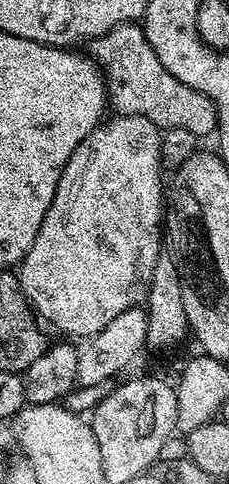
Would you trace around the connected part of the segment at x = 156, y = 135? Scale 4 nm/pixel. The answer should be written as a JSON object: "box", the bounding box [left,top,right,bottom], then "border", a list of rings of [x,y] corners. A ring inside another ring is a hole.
{"box":[19,116,163,339],"border":[[[113,116],[102,121],[91,131],[87,137],[75,148],[71,160],[63,168],[59,176],[59,184],[55,188],[55,196],[51,200],[51,208],[47,208],[47,216],[43,216],[43,224],[35,236],[35,244],[25,254],[25,259],[19,263],[19,281],[21,290],[33,307],[36,317],[42,323],[50,322],[57,330],[62,330],[65,334],[70,334],[70,339],[88,339],[90,336],[99,333],[111,320],[128,310],[140,307],[146,301],[148,288],[151,284],[152,273],[155,270],[156,260],[163,247],[163,186],[161,190],[161,174],[163,167],[161,164],[161,136],[162,131],[151,120],[143,116]]]}

